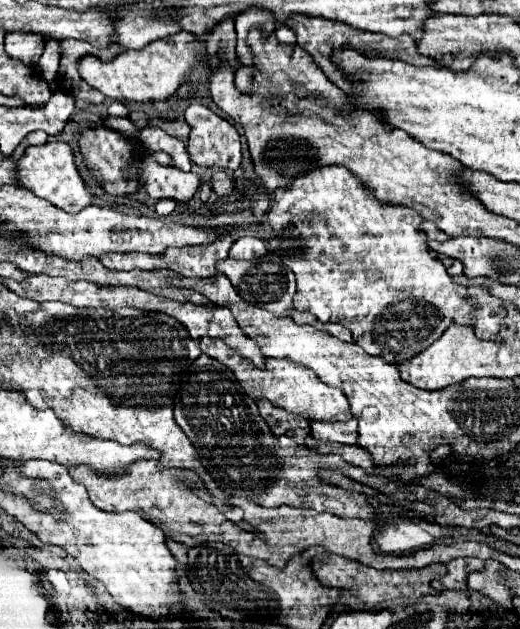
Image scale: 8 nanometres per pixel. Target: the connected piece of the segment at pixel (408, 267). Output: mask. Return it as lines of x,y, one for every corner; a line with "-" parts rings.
341,165
313,169
311,173
303,173
303,177
295,177
287,189
277,189
273,207
267,215
273,231
269,249
277,253
297,277
295,309
313,313
321,323
343,325
365,353
383,357
383,361
391,365
407,361
439,339
443,321
461,325
473,323
479,339
499,341
503,301
489,295
483,287
457,285
445,265
429,255
427,237
419,227
423,217
407,207
379,205
379,201
359,185
359,179
353,173
347,173

